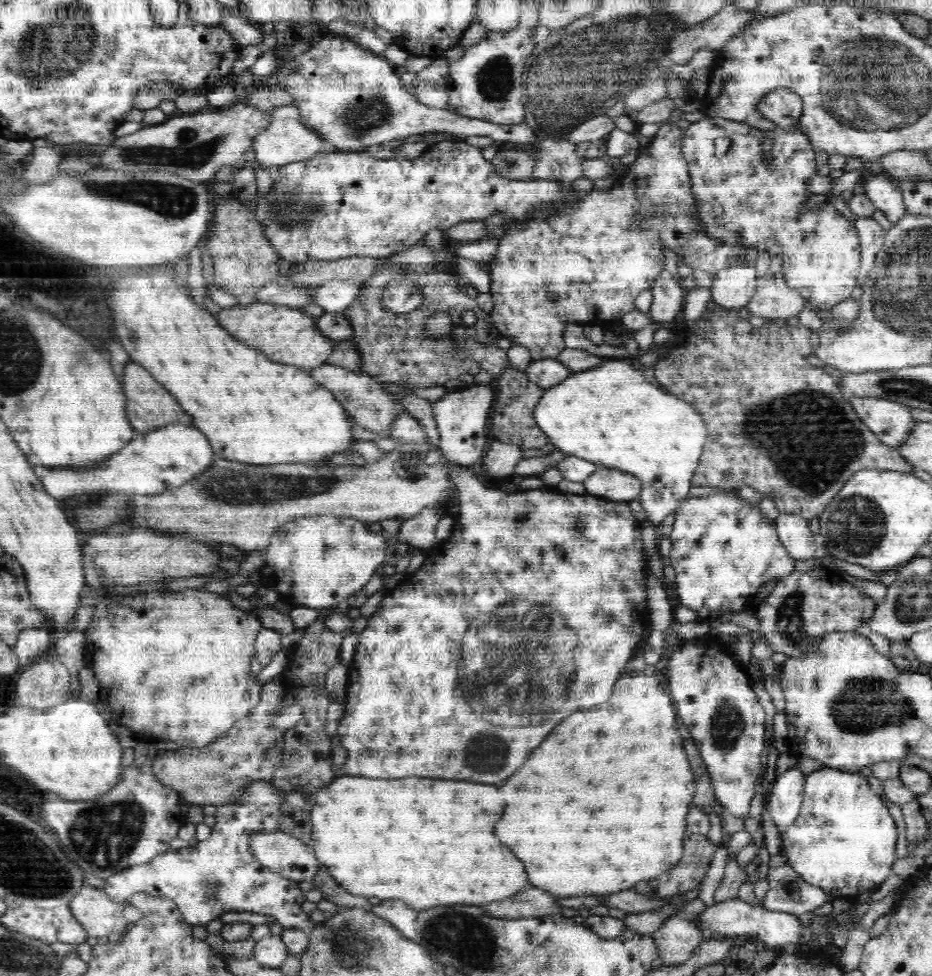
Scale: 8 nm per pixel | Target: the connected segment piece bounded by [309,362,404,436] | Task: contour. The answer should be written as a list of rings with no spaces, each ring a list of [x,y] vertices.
[[[326,362],[309,371],[309,374],[316,382],[327,387],[335,395],[335,398],[345,407],[348,415],[354,416],[354,419],[358,418],[357,424],[362,428],[383,436],[392,434],[392,424],[398,420],[398,416],[404,408],[398,404],[398,400],[396,400],[398,396],[382,390],[382,384],[378,384],[376,380],[370,380],[370,376],[366,376],[366,372],[351,371]]]

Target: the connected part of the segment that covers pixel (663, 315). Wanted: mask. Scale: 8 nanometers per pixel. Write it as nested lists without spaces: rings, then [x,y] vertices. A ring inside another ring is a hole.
[[[664,269],[658,274],[650,289],[653,296],[652,321],[659,323],[674,321],[678,312],[685,306],[686,288],[682,286],[681,281]]]

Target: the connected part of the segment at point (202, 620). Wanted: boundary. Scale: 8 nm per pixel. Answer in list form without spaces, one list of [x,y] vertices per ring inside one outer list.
[[[182,588],[182,592],[176,592],[176,594],[144,592],[144,594],[136,594],[136,596],[126,598],[124,606],[110,604],[110,600],[106,602],[106,598],[104,598],[96,606],[90,628],[86,628],[84,631],[89,666],[99,681],[99,696],[102,696],[100,703],[109,706],[112,709],[112,718],[118,720],[120,726],[125,726],[136,736],[140,736],[140,739],[152,741],[171,740],[178,744],[179,747],[184,748],[206,746],[207,743],[214,742],[223,734],[226,734],[232,726],[235,726],[234,722],[236,720],[240,721],[247,718],[252,713],[253,708],[258,707],[258,704],[260,704],[263,685],[258,682],[256,675],[252,673],[250,660],[252,660],[252,654],[254,654],[254,640],[256,640],[257,634],[262,627],[260,619],[254,615],[246,616],[242,609],[234,608],[234,603],[231,600],[228,602],[226,598],[218,596],[218,593],[200,592],[200,588]]]

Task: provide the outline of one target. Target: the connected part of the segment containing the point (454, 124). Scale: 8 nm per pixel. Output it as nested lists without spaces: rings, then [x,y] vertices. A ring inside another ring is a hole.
[[[324,38],[314,44],[308,54],[298,56],[296,62],[300,68],[298,74],[282,80],[282,86],[296,96],[296,106],[293,108],[297,108],[301,124],[315,132],[321,140],[326,138],[328,144],[344,152],[356,152],[388,140],[434,130],[448,132],[452,136],[488,136],[493,140],[516,144],[528,144],[534,140],[532,129],[524,122],[492,124],[426,106],[413,94],[404,92],[398,80],[400,74],[394,74],[394,68],[384,55],[368,51],[350,40]]]

